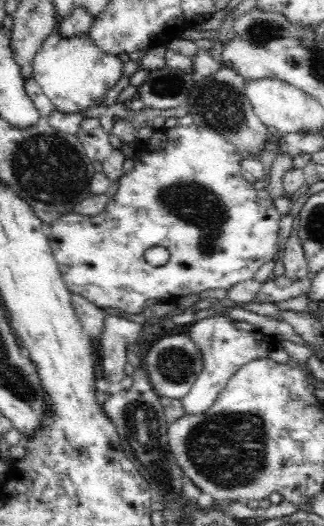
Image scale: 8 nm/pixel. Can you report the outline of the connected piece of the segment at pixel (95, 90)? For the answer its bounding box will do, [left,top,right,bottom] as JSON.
[33,27,123,115]

